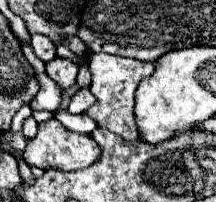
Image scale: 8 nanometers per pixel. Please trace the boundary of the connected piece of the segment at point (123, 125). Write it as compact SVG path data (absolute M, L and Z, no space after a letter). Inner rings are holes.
M100 52L92 54L88 66L92 70L90 92L96 96L96 104L86 114L94 118L100 128L108 128L110 132L122 136L124 140L138 140L138 130L134 126L134 90L142 78L154 72L154 64Z

